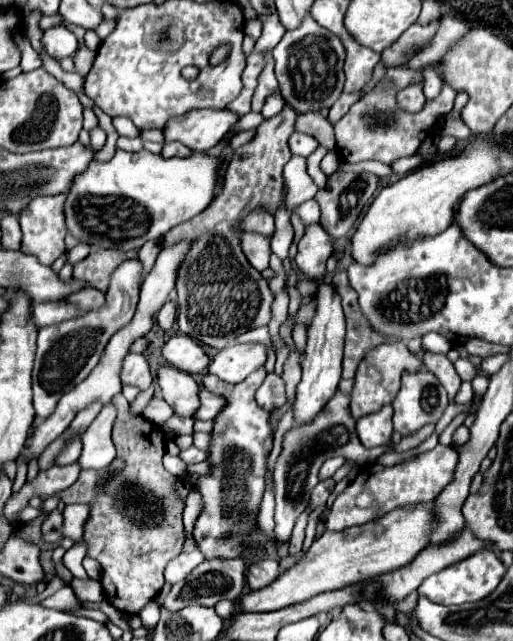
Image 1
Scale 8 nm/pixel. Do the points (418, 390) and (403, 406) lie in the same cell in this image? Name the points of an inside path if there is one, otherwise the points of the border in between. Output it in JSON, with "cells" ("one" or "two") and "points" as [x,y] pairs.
{"cells":"one","points":[[407,396]]}

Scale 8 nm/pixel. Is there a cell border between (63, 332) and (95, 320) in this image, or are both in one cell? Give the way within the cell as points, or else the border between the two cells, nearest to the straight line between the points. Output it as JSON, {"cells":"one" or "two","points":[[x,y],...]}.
{"cells":"one","points":[[78,325]]}

